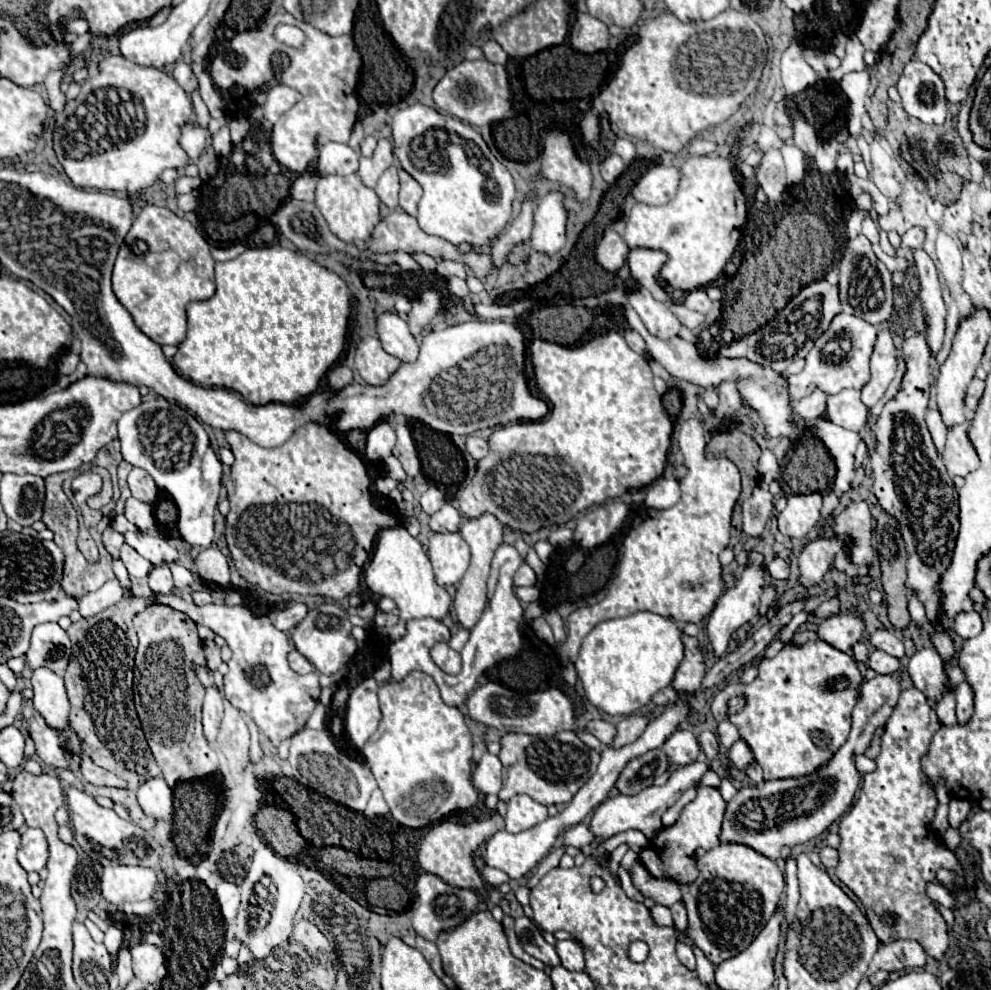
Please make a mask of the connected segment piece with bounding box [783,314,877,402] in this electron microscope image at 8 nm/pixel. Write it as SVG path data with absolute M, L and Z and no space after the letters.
M839 314L835 316L829 332L825 332L813 350L805 358L805 368L803 372L795 376L783 376L785 380L785 390L793 402L799 402L803 396L809 396L813 390L823 390L827 396L833 396L845 388L863 388L871 374L869 374L869 358L875 346L875 336L877 330L869 322L849 316L849 314Z

